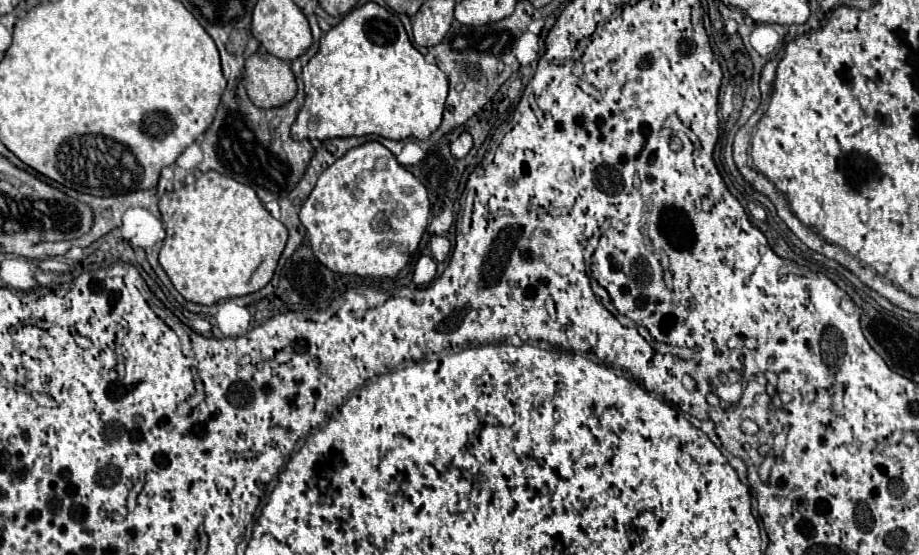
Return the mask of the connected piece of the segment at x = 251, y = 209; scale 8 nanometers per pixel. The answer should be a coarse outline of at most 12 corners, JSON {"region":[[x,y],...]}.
{"region":[[207,171],[165,193],[159,263],[187,301],[271,281],[287,229]]}

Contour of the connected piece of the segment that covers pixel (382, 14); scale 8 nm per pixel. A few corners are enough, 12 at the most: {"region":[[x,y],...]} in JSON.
{"region":[[377,3],[303,67],[297,141],[425,141],[445,73]]}

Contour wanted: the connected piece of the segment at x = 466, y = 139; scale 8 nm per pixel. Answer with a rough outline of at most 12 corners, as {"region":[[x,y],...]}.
{"region":[[461,133],[451,143],[451,153],[461,159],[473,147],[473,137]]}

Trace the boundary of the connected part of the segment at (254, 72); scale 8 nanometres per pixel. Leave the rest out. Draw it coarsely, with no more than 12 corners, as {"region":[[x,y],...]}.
{"region":[[263,47],[245,61],[257,107],[297,93],[291,65]]}

